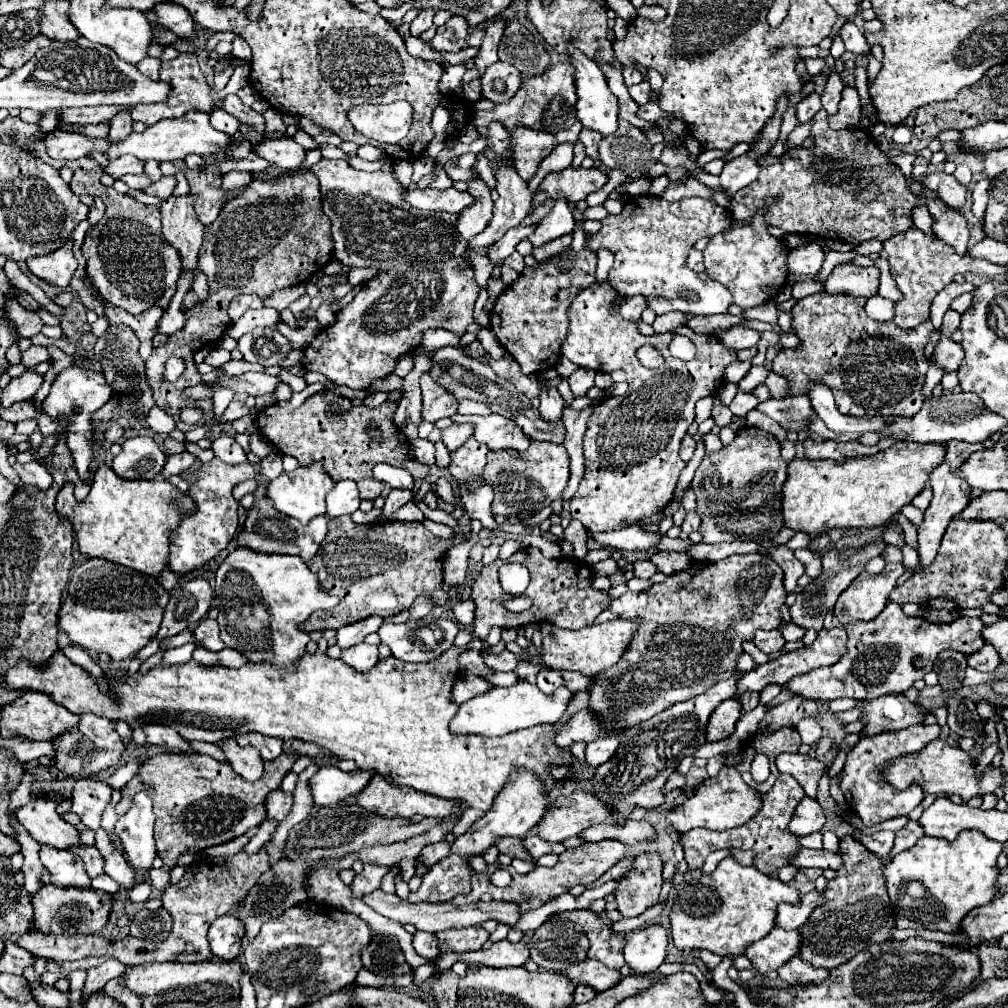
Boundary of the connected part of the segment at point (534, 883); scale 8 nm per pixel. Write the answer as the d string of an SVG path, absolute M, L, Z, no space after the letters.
M605 839L605 841L599 841L599 843L581 843L579 847L575 849L567 849L565 853L559 855L559 863L551 869L547 867L537 867L535 871L531 871L529 875L519 875L511 865L507 867L507 871L511 873L513 881L511 885L499 889L495 885L489 883L489 875L493 873L493 869L497 867L487 867L487 873L473 873L473 879L471 879L471 887L473 891L469 895L461 895L461 903L451 903L455 907L459 905L469 905L471 901L479 901L481 893L489 893L495 901L517 901L517 903L523 903L523 897L531 897L531 907L537 909L541 907L543 903L547 903L549 899L561 895L561 893L567 893L571 887L575 885L591 885L595 879L599 879L609 867L613 867L623 855L625 855L625 849L627 845L623 845L621 841L611 841L611 839Z

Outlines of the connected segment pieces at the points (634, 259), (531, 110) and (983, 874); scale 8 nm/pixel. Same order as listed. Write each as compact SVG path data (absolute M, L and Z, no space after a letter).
M641 195L629 197L619 215L609 215L601 223L603 227L589 239L587 247L593 251L607 247L615 253L609 281L619 295L643 295L647 299L647 307L657 315L669 311L717 315L727 313L733 305L733 297L725 285L713 281L707 273L691 271L685 263L687 253L697 239L713 237L731 223L727 209L701 197L669 203L661 197Z
M557 63L551 65L549 71L543 75L529 79L511 99L509 103L497 105L493 111L473 111L469 123L471 125L489 125L493 119L501 123L507 131L513 131L515 127L529 127L535 131L547 131L547 133L559 133L569 129L577 115L575 115L575 79L573 79L573 67L569 63Z
M969 829L969 831L961 831L955 841L937 839L937 837L921 837L915 847L895 855L893 861L885 867L885 879L887 879L891 905L895 911L897 929L931 927L931 929L939 929L945 933L955 933L959 929L961 919L971 909L987 905L999 891L995 881L999 875L997 857L999 857L1001 849L1003 849L1001 843L981 835L977 829Z

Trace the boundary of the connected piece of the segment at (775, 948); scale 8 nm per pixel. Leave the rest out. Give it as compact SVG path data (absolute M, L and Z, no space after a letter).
M773 927L769 935L747 947L745 955L759 973L769 973L785 965L793 955L799 953L801 935L799 931L785 931Z

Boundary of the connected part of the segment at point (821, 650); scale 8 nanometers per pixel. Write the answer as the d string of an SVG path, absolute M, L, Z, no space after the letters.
M841 627L829 629L829 631L823 629L819 633L819 637L815 639L813 645L803 647L803 649L797 649L793 653L785 653L785 655L781 655L781 657L777 657L777 659L773 659L773 661L769 661L765 665L759 665L757 669L753 669L749 673L743 673L737 679L737 691L735 691L733 699L739 699L745 691L757 691L757 693L761 693L771 683L785 685L795 675L809 673L811 669L817 669L817 667L823 667L823 665L835 665L841 659L841 655L845 655L845 651L847 651L847 633L845 633L845 629L841 629Z

